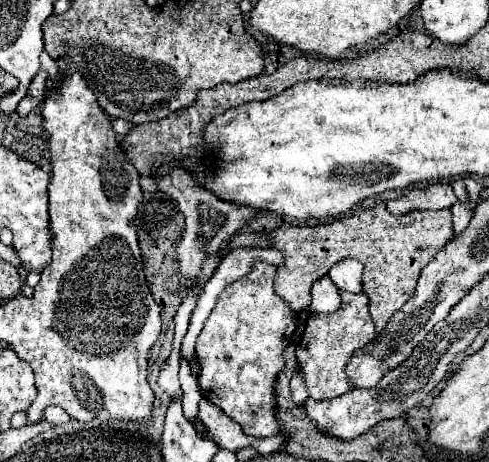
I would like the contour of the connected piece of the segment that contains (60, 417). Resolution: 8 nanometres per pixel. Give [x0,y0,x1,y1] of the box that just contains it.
[44,406,72,425]

